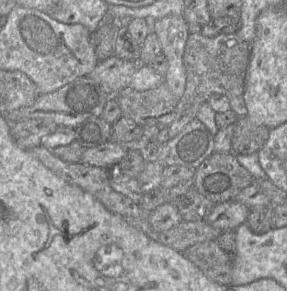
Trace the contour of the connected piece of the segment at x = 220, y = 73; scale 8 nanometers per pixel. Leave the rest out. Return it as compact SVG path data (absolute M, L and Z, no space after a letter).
M189 33L183 55L186 85L177 104L176 117L168 129L170 139L174 138L190 121L196 118L201 104L207 102L213 94L226 96L231 110L239 118L247 116L244 88L250 53L251 44L242 40L237 34L220 33L209 38L200 33Z

